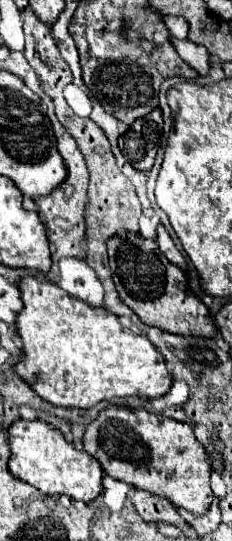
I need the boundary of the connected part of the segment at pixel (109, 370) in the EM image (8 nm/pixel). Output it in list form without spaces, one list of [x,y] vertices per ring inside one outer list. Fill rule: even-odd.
[[[26,277],[20,281],[24,309],[16,319],[18,335],[24,341],[24,359],[16,365],[16,373],[32,385],[32,389],[52,405],[60,407],[78,407],[90,409],[102,399],[112,397],[162,397],[170,385],[172,375],[166,369],[162,353],[142,335],[136,335],[132,329],[124,327],[118,315],[108,313],[106,309],[94,309],[50,281],[38,281],[36,277]]]

